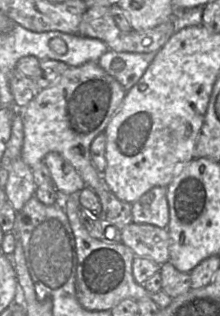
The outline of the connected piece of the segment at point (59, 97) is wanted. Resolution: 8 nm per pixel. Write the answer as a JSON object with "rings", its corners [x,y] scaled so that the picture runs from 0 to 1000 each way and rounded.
{"rings":[[[405,196],[359,212],[318,212],[259,263],[182,285],[173,301],[114,342],[91,345],[100,348],[109,402],[105,509],[145,532],[200,509],[218,484],[250,481],[336,528],[395,592],[423,604],[500,601],[464,551],[441,541],[414,509],[409,462],[450,424],[477,418],[486,396],[545,339],[568,297],[573,285],[555,269],[482,231],[441,196]]]}

